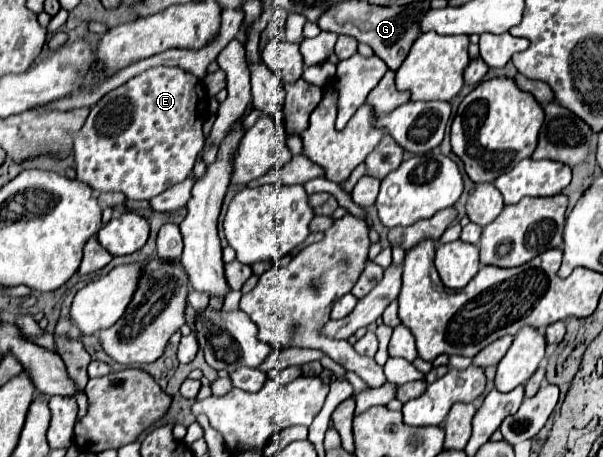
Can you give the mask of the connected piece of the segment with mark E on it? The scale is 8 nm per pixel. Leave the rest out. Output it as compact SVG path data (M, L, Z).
M154 66L130 78L126 84L104 94L92 108L74 138L76 180L88 184L96 192L124 192L128 200L150 200L164 190L184 182L194 168L196 156L204 146L204 114L208 110L208 94L194 74L178 66Z

